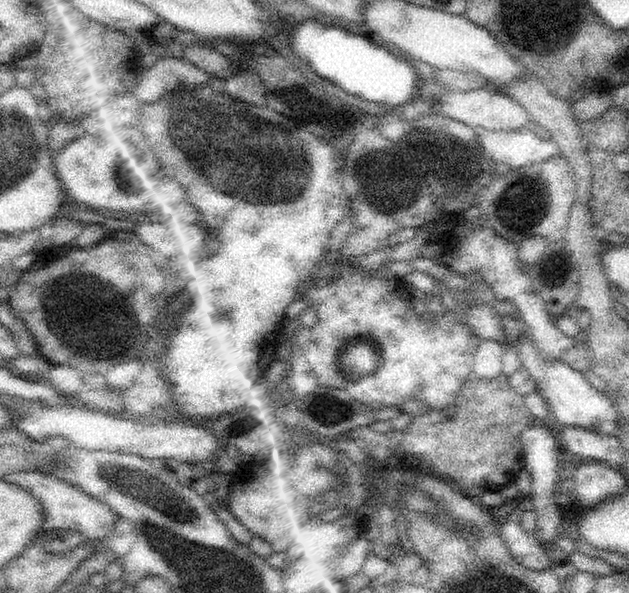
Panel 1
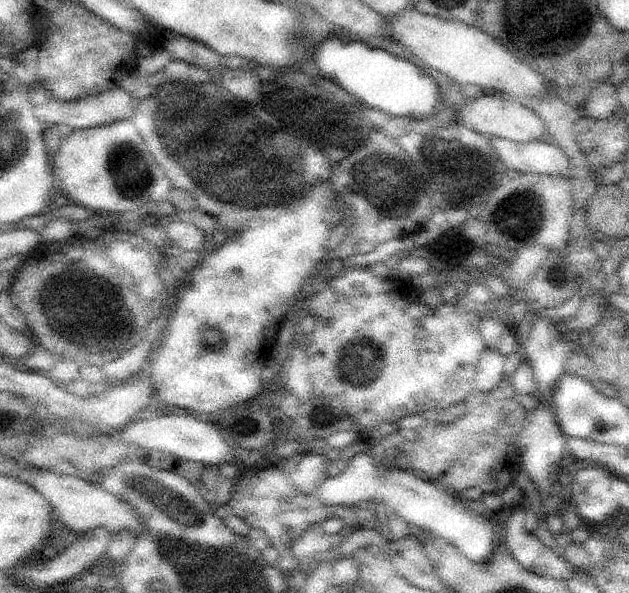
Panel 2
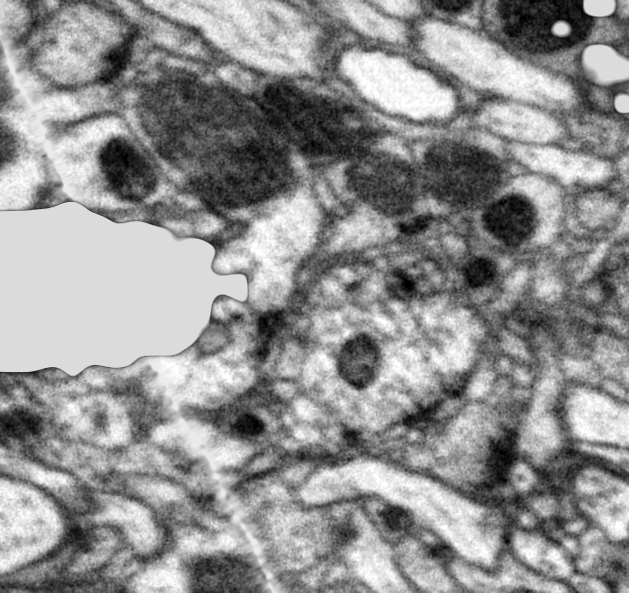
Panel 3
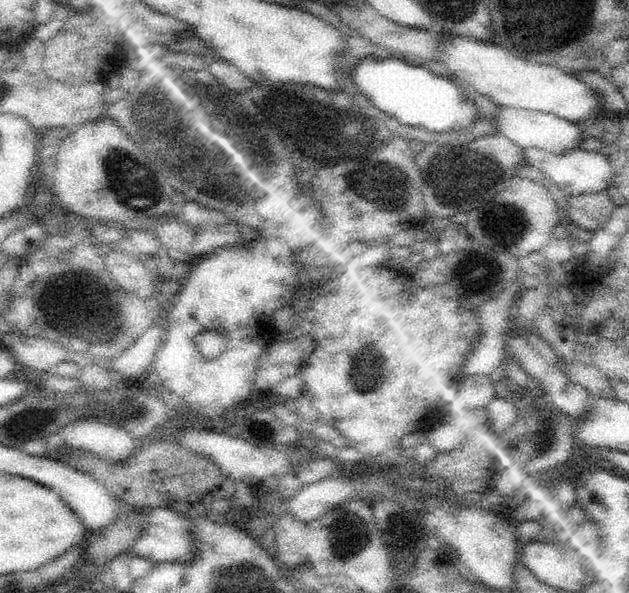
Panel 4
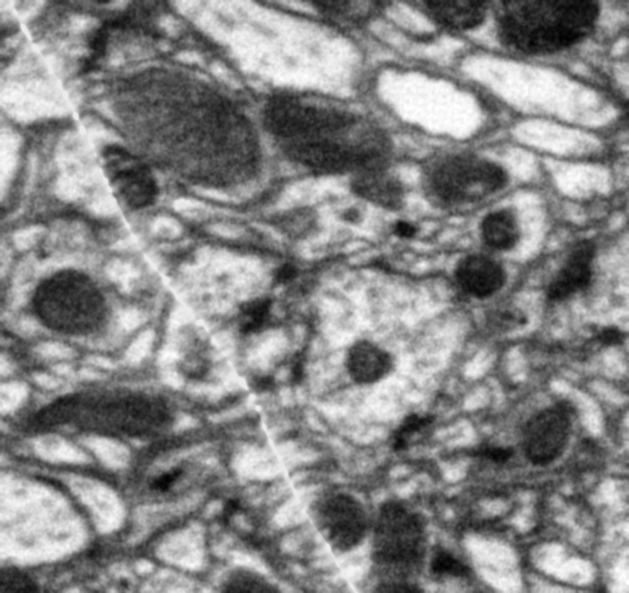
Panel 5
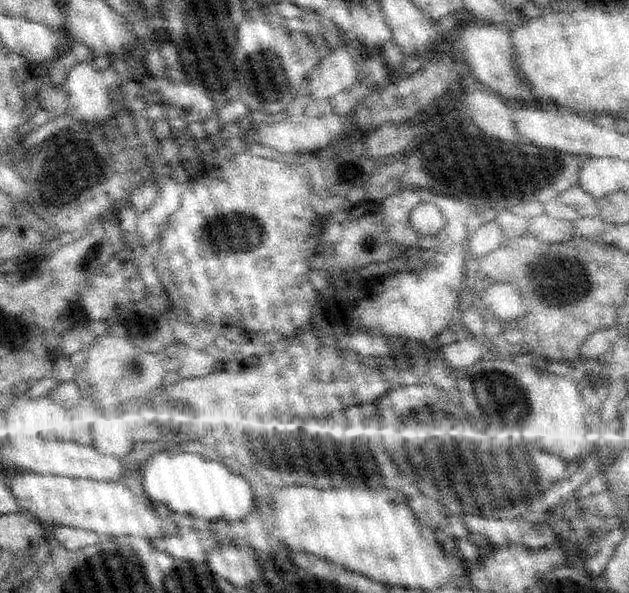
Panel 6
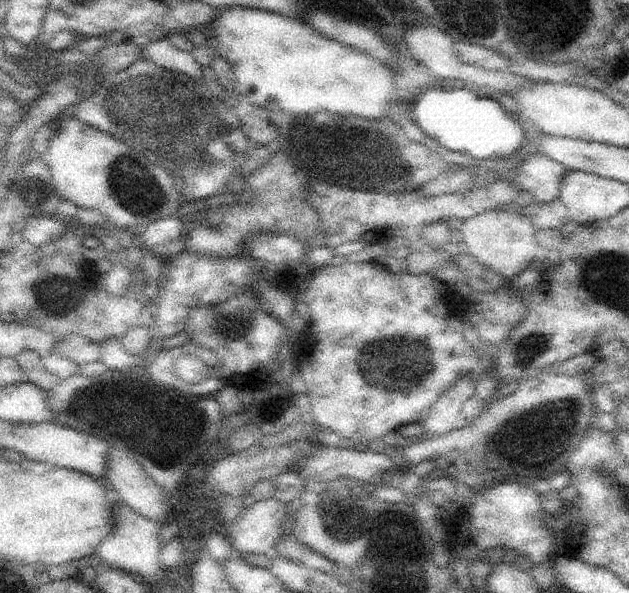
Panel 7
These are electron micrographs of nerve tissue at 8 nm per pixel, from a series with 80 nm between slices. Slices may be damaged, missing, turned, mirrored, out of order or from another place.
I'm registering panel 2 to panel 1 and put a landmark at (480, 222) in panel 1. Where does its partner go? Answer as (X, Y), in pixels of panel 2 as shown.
(482, 225)

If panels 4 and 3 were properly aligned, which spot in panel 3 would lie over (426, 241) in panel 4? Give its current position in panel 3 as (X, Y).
(427, 241)

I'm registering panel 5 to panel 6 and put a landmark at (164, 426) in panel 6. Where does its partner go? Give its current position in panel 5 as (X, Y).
(477, 171)

